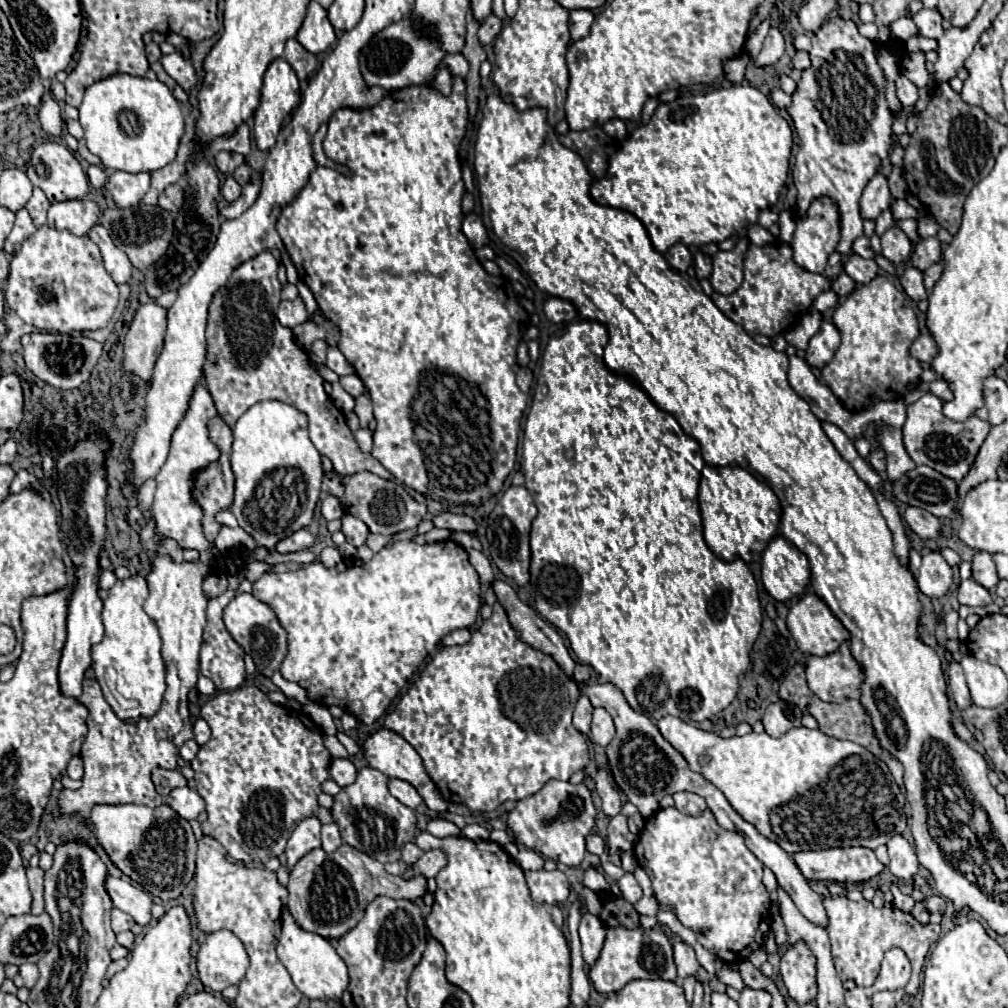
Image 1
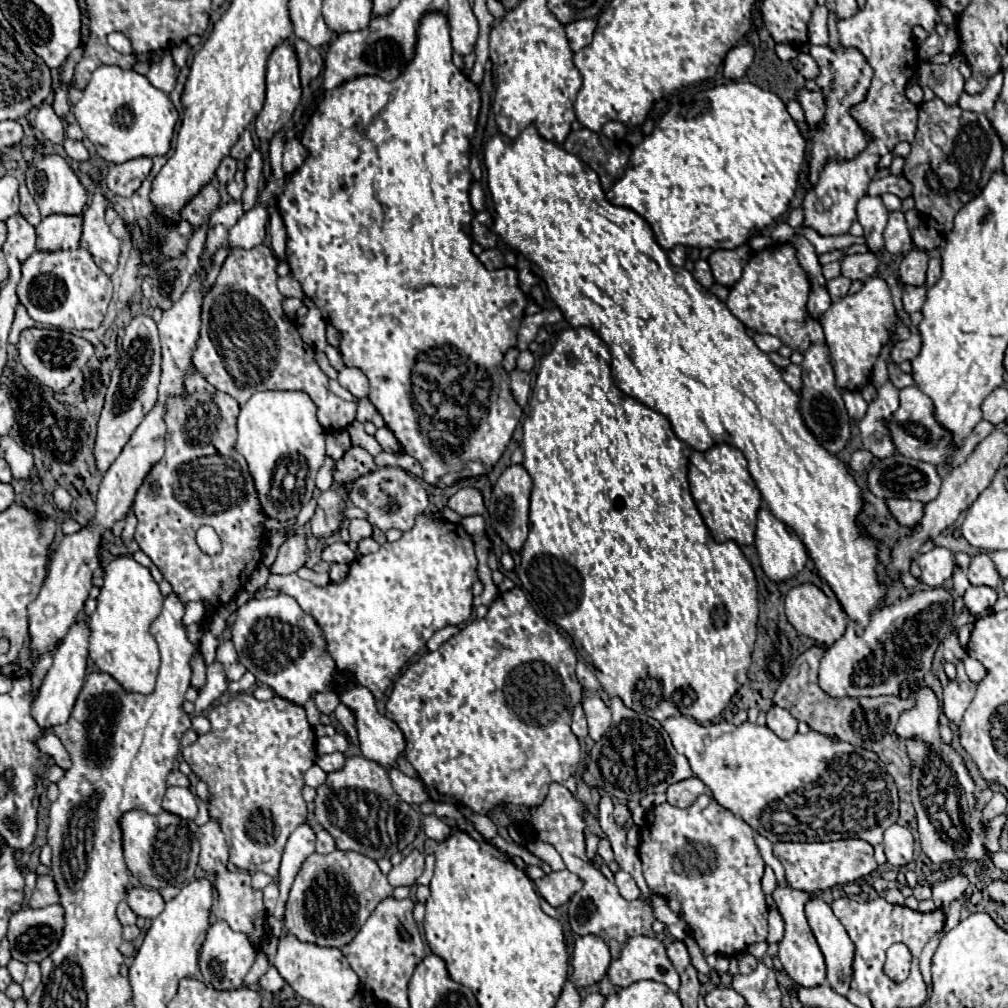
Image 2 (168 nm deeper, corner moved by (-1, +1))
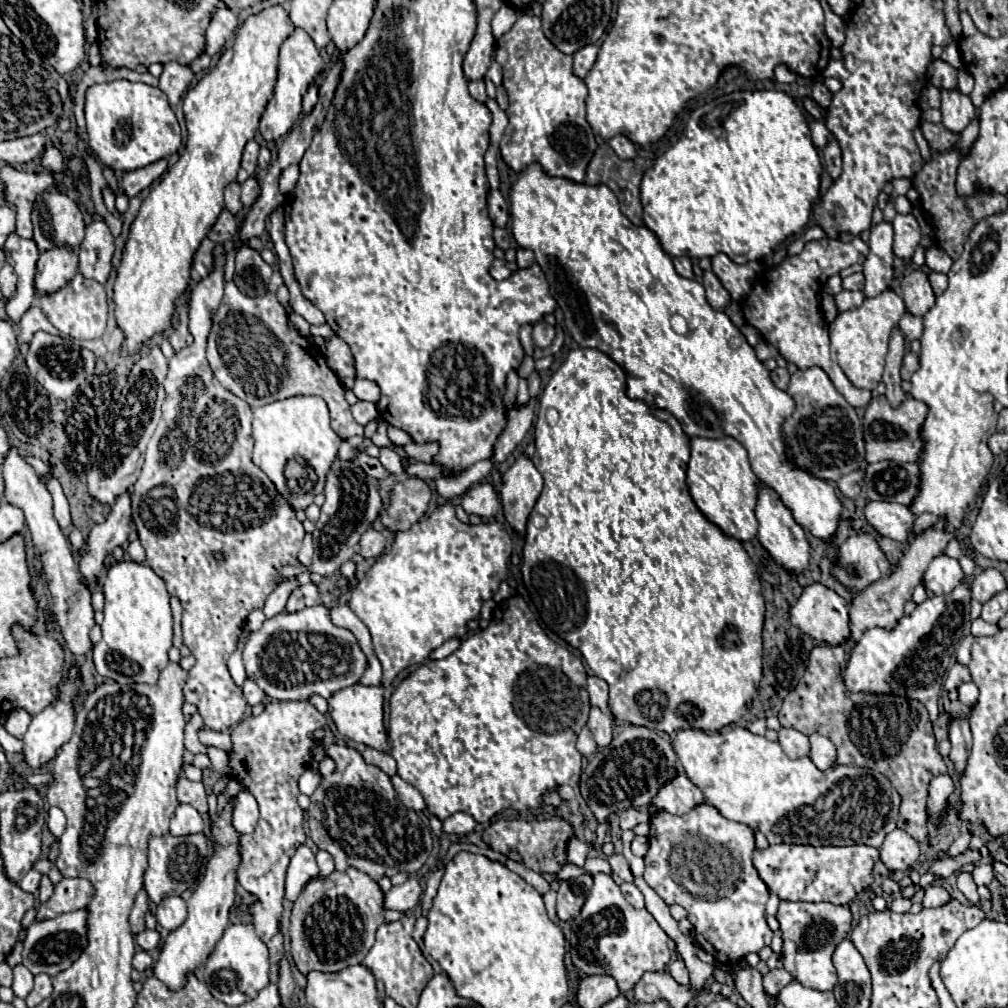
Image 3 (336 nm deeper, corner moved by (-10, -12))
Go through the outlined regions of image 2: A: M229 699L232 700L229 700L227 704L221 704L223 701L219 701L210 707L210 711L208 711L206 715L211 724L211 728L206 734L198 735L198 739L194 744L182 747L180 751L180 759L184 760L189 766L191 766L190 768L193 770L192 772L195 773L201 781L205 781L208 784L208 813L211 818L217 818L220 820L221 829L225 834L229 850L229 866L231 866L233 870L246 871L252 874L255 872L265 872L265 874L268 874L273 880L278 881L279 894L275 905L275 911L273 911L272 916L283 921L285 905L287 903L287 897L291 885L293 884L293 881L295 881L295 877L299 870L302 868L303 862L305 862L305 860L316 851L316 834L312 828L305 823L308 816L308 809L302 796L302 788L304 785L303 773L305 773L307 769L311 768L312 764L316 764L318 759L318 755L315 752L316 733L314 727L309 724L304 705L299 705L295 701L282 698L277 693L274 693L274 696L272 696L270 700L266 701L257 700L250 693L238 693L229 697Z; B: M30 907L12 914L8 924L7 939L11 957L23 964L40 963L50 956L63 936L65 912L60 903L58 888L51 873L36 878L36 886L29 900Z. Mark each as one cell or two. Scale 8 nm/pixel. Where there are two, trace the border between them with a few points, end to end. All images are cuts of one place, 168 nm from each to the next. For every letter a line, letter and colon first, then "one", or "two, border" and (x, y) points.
A: two, border (304, 823), (301, 823), (288, 836), (284, 844), (277, 879)
B: two, border (59, 903), (52, 903), (37, 908), (30, 907)

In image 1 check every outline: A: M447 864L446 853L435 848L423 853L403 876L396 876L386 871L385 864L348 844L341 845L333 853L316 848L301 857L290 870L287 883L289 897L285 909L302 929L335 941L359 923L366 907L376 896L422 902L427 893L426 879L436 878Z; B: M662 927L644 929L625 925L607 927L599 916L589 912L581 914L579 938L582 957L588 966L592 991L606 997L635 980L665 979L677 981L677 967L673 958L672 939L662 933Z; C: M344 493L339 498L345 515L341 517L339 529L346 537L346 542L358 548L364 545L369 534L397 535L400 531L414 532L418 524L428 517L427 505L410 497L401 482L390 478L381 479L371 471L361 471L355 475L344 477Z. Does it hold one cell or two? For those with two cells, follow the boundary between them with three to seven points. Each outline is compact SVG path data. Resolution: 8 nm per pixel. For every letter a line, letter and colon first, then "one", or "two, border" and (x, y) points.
A: two, border (402, 877), (408, 878), (416, 874), (422, 874), (427, 877)
B: two, border (607, 927), (598, 956), (588, 967)
C: two, border (345, 513), (348, 512), (357, 516), (371, 533)

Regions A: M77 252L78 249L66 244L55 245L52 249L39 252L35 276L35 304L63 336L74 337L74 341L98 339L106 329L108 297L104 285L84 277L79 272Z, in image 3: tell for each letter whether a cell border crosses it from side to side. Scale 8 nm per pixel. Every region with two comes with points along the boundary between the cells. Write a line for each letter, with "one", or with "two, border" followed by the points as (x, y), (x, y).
A: two, border (78, 272), (56, 290), (46, 294), (37, 294)

